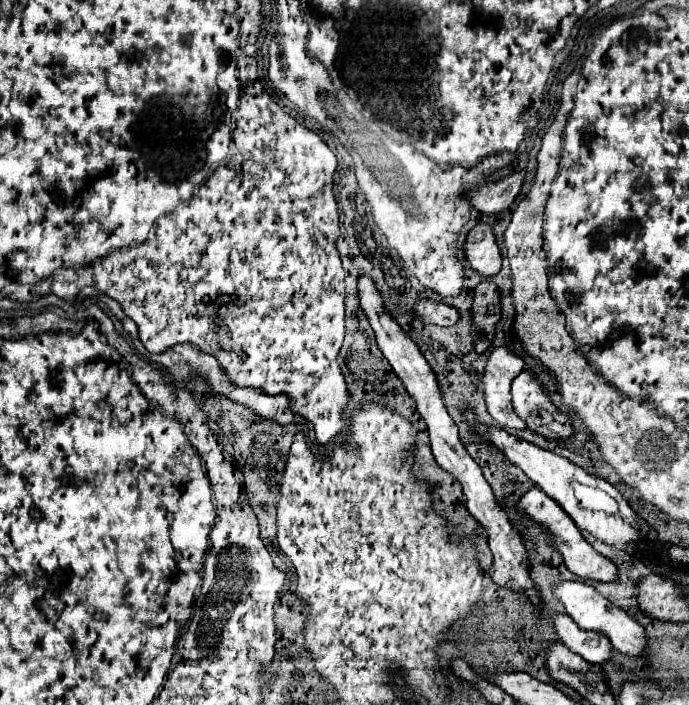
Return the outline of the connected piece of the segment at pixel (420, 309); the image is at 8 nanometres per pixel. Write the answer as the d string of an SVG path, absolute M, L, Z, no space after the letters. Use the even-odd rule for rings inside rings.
M430 299L418 301L416 315L424 323L434 323L434 325L442 325L442 327L452 327L460 319L460 315L454 307L444 305L444 303L436 303L436 301L430 301Z

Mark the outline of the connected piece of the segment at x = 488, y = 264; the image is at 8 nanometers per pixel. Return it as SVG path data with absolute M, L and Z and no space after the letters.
M478 223L466 237L466 261L474 271L492 277L502 267L496 235L488 223Z

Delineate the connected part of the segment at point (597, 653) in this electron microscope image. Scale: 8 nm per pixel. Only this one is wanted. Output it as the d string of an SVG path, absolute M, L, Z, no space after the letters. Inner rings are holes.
M558 615L554 621L554 627L558 631L560 641L574 653L582 655L586 661L594 665L604 665L612 659L614 649L610 645L610 639L604 633L584 631L568 615Z

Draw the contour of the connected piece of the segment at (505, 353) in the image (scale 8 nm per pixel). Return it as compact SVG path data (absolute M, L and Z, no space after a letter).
M506 347L494 349L488 359L482 379L486 391L486 405L492 419L502 427L526 429L526 421L514 413L512 395L510 395L510 385L514 377L518 377L524 371L524 367L526 361L522 359L522 355Z

